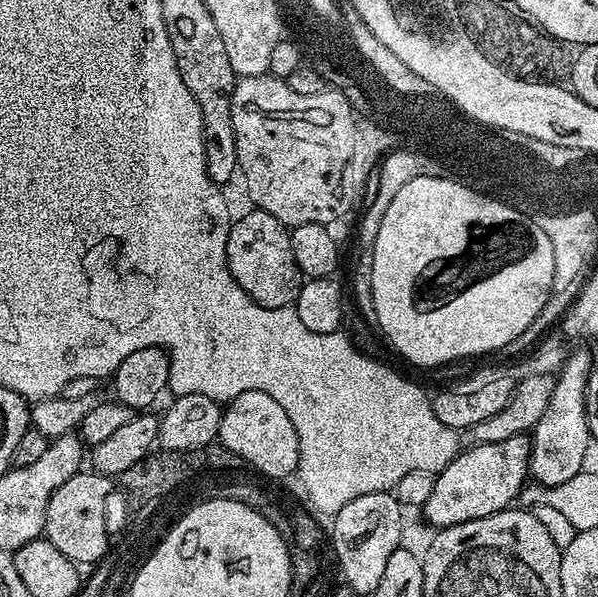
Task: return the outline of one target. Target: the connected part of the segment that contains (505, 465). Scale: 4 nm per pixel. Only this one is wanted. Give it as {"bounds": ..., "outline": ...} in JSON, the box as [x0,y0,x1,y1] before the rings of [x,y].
{"bounds":[423,435,530,530],"outline":[[[524,435],[458,451],[455,459],[437,473],[435,490],[431,490],[431,498],[427,498],[423,509],[426,522],[440,530],[475,518],[487,518],[510,507],[530,479],[530,447],[530,437]]]}

